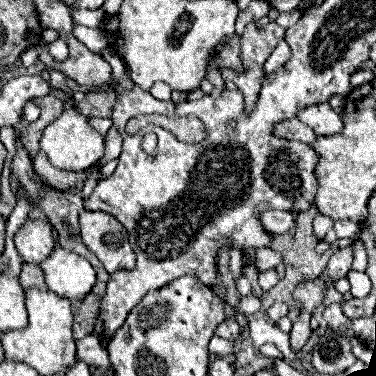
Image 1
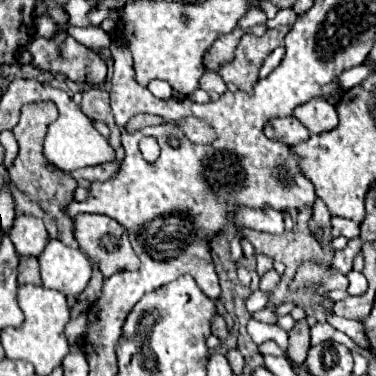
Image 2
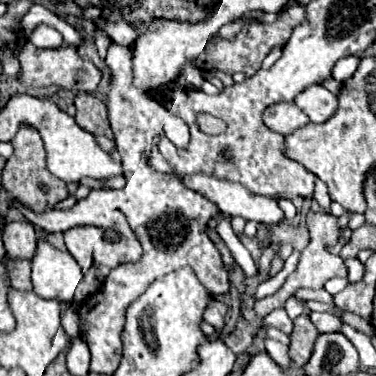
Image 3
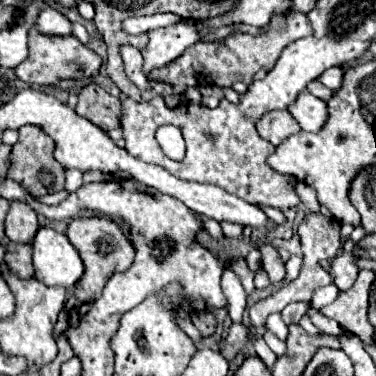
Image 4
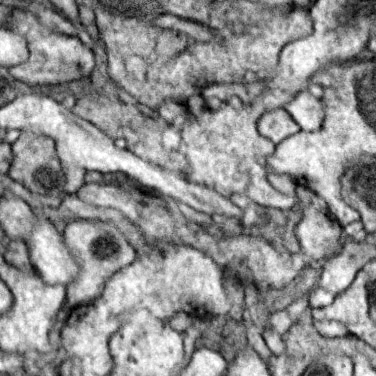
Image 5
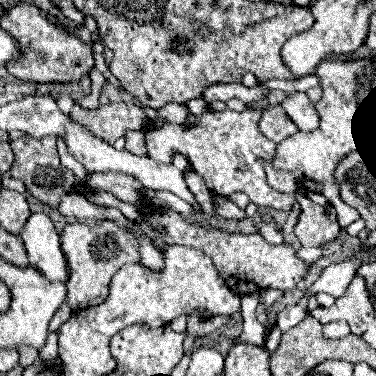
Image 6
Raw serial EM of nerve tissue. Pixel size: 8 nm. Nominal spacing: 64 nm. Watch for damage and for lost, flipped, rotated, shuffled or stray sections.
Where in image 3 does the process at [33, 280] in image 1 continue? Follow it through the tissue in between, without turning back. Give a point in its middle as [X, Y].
[20, 279]

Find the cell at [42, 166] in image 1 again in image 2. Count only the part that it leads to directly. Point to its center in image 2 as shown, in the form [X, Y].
[100, 173]

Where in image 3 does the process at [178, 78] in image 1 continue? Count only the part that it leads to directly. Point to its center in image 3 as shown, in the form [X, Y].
[159, 55]

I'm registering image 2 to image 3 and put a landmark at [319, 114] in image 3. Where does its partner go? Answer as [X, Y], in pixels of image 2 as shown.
[315, 124]

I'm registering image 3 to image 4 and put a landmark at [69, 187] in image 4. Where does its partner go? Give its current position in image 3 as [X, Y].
[65, 197]

